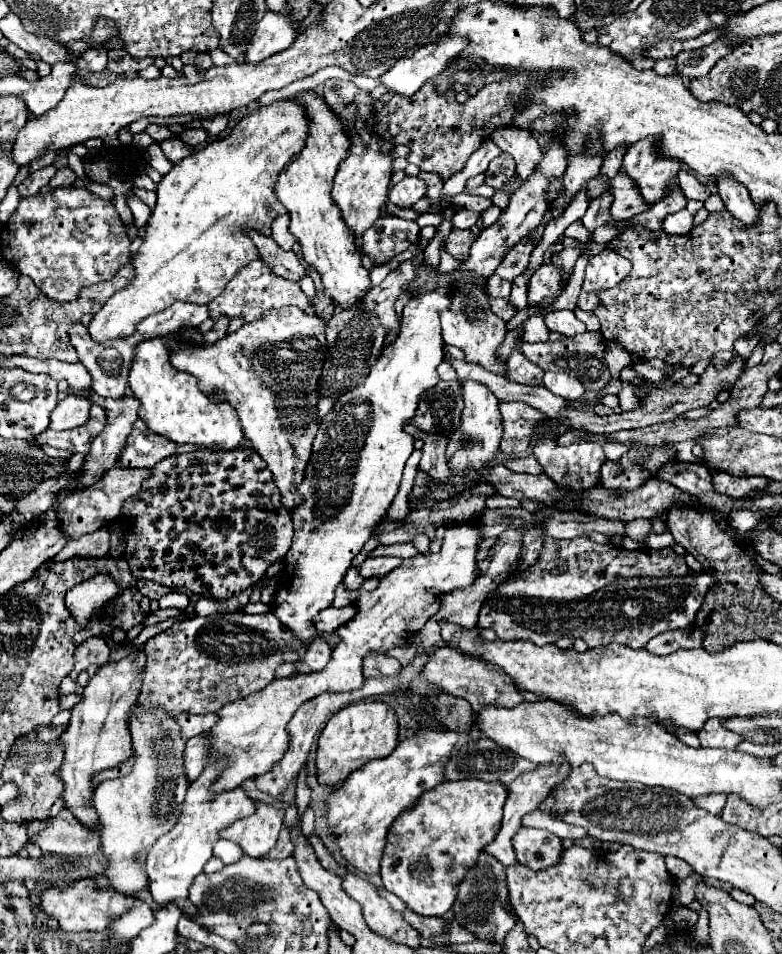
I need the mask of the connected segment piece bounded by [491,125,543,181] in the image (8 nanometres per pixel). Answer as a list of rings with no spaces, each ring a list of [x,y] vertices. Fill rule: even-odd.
[[[509,125],[501,127],[493,133],[491,141],[495,141],[501,151],[509,153],[515,159],[517,175],[523,181],[527,181],[537,171],[537,165],[543,159],[537,139],[531,133],[527,133],[525,129],[517,129],[517,127],[509,127]]]

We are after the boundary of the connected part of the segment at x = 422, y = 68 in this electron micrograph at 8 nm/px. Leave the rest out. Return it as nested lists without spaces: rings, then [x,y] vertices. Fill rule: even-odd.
[[[439,37],[439,41],[421,47],[413,57],[397,61],[397,65],[381,75],[381,85],[395,95],[411,97],[427,79],[443,73],[447,61],[457,57],[465,45],[463,37]]]

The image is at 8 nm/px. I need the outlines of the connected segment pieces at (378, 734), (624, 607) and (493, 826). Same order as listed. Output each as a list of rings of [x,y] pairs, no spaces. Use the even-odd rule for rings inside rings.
[[[367,701],[353,703],[341,711],[337,711],[325,725],[319,737],[317,749],[317,777],[321,785],[339,785],[353,771],[361,769],[367,761],[385,759],[393,753],[399,741],[399,727],[395,707],[385,701]]]
[[[547,537],[537,563],[531,569],[523,571],[519,577],[501,585],[485,599],[485,605],[481,605],[479,613],[479,627],[493,629],[501,641],[525,639],[533,641],[535,645],[547,645],[555,643],[561,637],[579,637],[589,645],[589,649],[605,647],[609,643],[641,649],[651,637],[659,633],[693,625],[705,601],[707,589],[715,585],[717,577],[713,573],[689,569],[683,555],[677,555],[671,547],[657,551],[627,551],[623,547],[593,543],[589,537]],[[577,549],[584,550],[577,555]]]
[[[481,779],[445,781],[437,789],[423,793],[419,805],[415,805],[409,813],[403,813],[389,829],[387,847],[381,861],[381,877],[385,889],[403,899],[413,913],[427,917],[443,917],[457,899],[457,885],[467,877],[469,869],[477,865],[485,845],[489,845],[493,837],[497,837],[507,797],[509,791],[503,783],[487,783]]]

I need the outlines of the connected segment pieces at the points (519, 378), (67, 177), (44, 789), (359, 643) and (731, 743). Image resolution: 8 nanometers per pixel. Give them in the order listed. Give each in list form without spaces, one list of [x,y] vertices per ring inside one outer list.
[[[521,341],[517,343],[517,347],[513,349],[513,353],[507,361],[507,375],[505,377],[509,381],[521,383],[521,385],[543,385],[545,371],[541,367],[535,367],[529,359],[525,359],[519,353],[519,345],[521,345]]]
[[[63,167],[63,169],[59,169],[57,173],[55,173],[55,177],[49,181],[49,187],[51,187],[51,191],[55,191],[55,189],[59,189],[59,187],[69,187],[73,181],[75,181],[77,177],[75,177],[75,173],[71,171],[71,167]]]
[[[43,725],[33,729],[31,733],[19,737],[5,761],[3,767],[3,779],[9,783],[15,783],[19,789],[19,795],[1,807],[1,817],[5,821],[17,821],[17,823],[29,823],[35,819],[49,817],[49,807],[63,795],[65,783],[57,777],[57,771],[63,765],[63,747],[59,745],[59,737],[63,735],[67,725],[55,727],[55,725]]]
[[[467,521],[457,525],[455,529],[445,529],[443,535],[443,549],[439,553],[423,553],[411,559],[405,559],[393,573],[387,573],[379,587],[373,593],[361,593],[357,601],[359,613],[337,629],[341,635],[341,643],[333,649],[333,657],[325,669],[309,675],[295,675],[285,679],[271,681],[265,689],[251,693],[241,701],[233,701],[219,709],[219,721],[211,727],[211,759],[215,761],[217,755],[229,757],[229,769],[215,781],[213,791],[229,791],[239,787],[243,781],[253,779],[269,771],[269,767],[281,759],[287,749],[287,733],[285,725],[299,709],[301,703],[313,699],[323,691],[353,691],[359,689],[365,681],[361,661],[367,651],[381,651],[395,645],[403,645],[403,635],[407,629],[421,629],[425,621],[437,613],[437,593],[447,593],[459,587],[469,587],[477,579],[477,551],[479,543],[483,541],[483,531],[473,523]]]
[[[713,717],[713,721],[707,721],[705,727],[697,733],[701,747],[723,747],[723,749],[735,749],[741,737],[725,729],[721,717]]]

